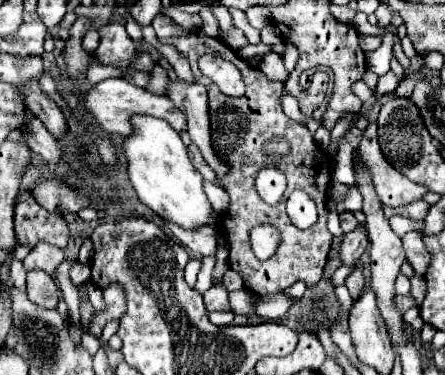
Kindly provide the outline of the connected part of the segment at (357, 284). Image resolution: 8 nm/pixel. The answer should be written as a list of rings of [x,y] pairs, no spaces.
[[[354,267],[352,273],[346,277],[346,287],[348,287],[352,299],[358,299],[360,293],[364,291],[364,275],[362,275],[362,271],[358,267]]]

